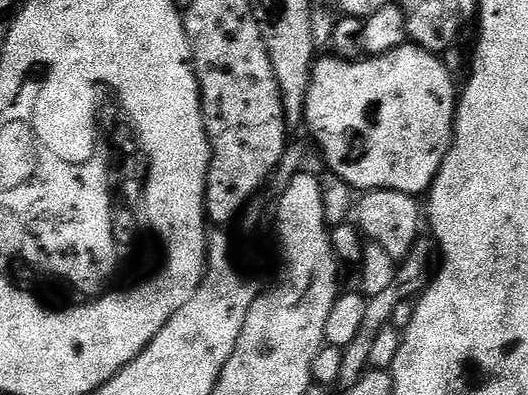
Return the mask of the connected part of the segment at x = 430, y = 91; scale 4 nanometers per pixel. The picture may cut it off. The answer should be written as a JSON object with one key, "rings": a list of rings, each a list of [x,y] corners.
{"rings":[[[406,43],[400,45],[395,51],[379,57],[366,56],[365,61],[344,61],[341,57],[325,57],[314,64],[313,78],[311,79],[311,91],[307,91],[307,107],[305,108],[305,125],[313,132],[317,140],[316,148],[327,166],[328,172],[333,173],[339,179],[346,181],[355,191],[372,191],[375,189],[390,189],[391,191],[403,191],[414,195],[428,194],[433,185],[435,175],[447,155],[449,145],[453,141],[453,120],[457,114],[458,86],[453,86],[453,77],[449,69],[444,65],[442,58],[436,53],[428,53],[417,45]]]}

